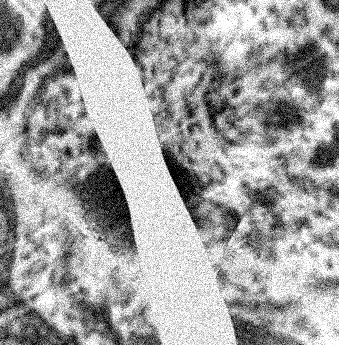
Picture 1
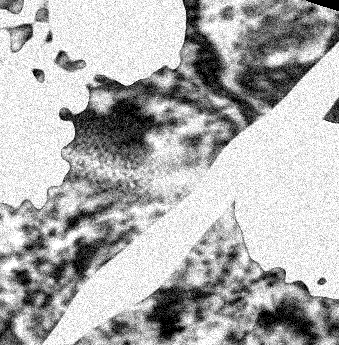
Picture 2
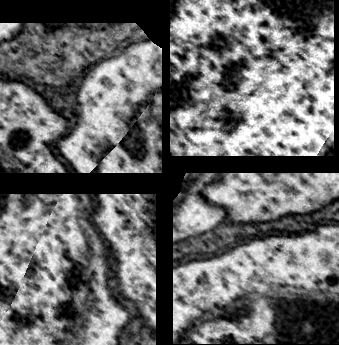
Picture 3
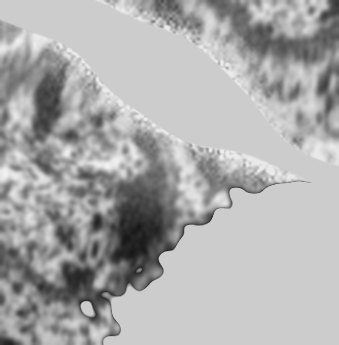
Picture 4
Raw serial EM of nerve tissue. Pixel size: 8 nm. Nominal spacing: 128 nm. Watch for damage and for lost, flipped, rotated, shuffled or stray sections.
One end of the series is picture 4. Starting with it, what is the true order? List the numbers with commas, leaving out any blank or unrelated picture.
4, 3, 2, 1

